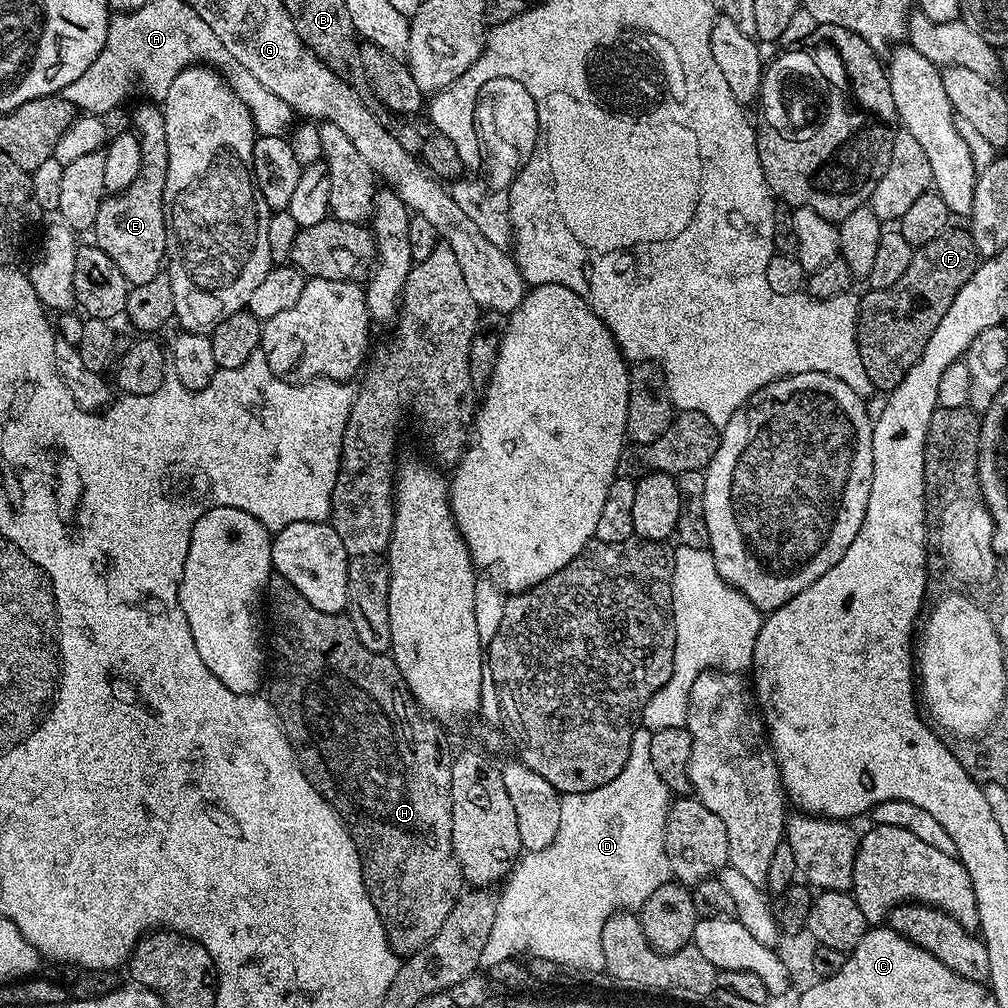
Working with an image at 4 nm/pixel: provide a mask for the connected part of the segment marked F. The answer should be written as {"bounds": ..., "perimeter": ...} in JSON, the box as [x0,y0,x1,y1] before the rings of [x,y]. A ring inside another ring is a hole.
{"bounds":[856,227,978,394],"perimeter":[[[953,227],[938,234],[930,242],[913,251],[910,267],[894,286],[865,291],[856,309],[856,345],[866,366],[866,378],[870,378],[877,393],[887,394],[898,387],[902,378],[922,358],[930,334],[938,330],[942,314],[950,310],[950,302],[966,286],[978,263],[978,253],[972,241],[971,231]]]}

